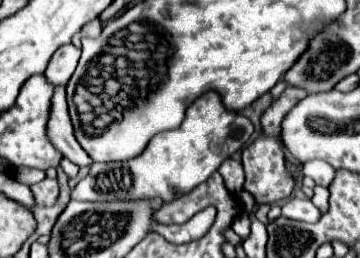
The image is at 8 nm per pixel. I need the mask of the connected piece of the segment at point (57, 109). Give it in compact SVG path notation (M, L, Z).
M57 85L53 99L51 99L51 113L49 113L49 121L47 121L47 135L51 145L63 153L63 157L71 159L75 165L83 167L83 165L91 165L91 157L87 155L87 151L83 151L83 147L77 143L75 135L73 135L73 125L67 113L67 101L65 101L65 87Z

